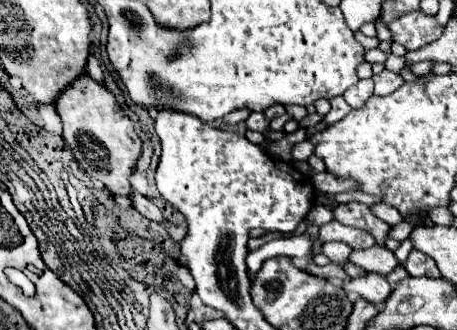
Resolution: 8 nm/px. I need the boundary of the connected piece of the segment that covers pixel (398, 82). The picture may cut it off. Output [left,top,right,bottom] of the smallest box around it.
[373,71,403,97]

